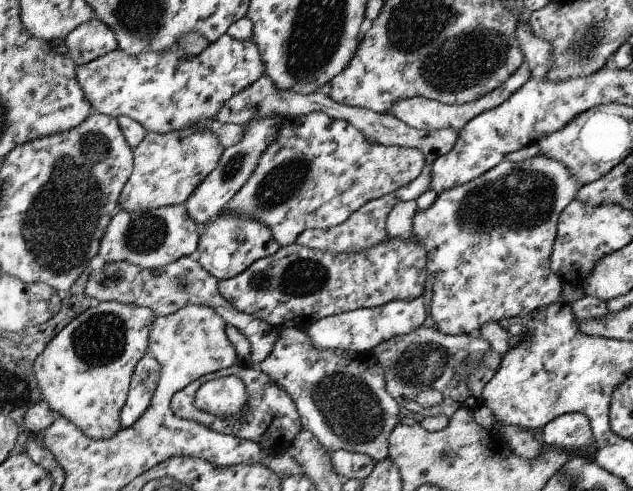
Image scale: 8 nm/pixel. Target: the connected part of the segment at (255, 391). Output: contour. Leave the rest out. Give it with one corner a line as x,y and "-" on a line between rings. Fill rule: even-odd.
235,362
227,369
204,374
188,383
183,389
176,391
175,396
171,399
171,408
173,413
181,419
194,420
215,432
261,444
264,448
270,449
270,455
285,452
296,435
301,431
300,416
296,411
296,404
290,398
288,392
281,386
278,386
272,379
269,379
265,372
259,371
257,366
253,365
247,366
-
221,376
235,376
243,382
246,389
247,403
250,406
244,404
239,413
234,413
237,416
241,416
240,419
231,415
213,415
206,411
199,411
199,409
192,405
193,395
200,389
200,385
203,385
203,383
208,382
210,379

